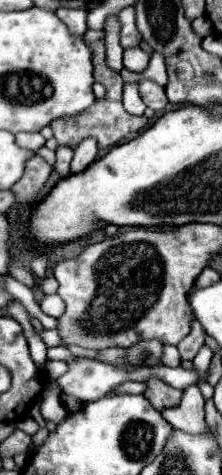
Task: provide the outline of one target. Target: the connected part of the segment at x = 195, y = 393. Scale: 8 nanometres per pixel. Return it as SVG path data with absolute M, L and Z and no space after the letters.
M191 384L183 390L181 402L177 408L163 408L161 416L175 428L181 428L189 434L205 432L205 414L203 414L203 396L197 384Z

